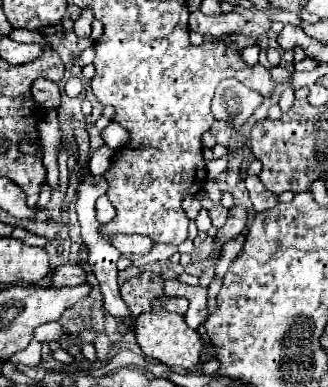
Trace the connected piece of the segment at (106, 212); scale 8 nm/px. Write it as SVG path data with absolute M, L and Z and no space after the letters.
M100 195L96 199L96 217L98 217L98 221L100 223L108 223L108 221L114 219L114 215L116 215L116 211L114 211L110 199L106 195Z

